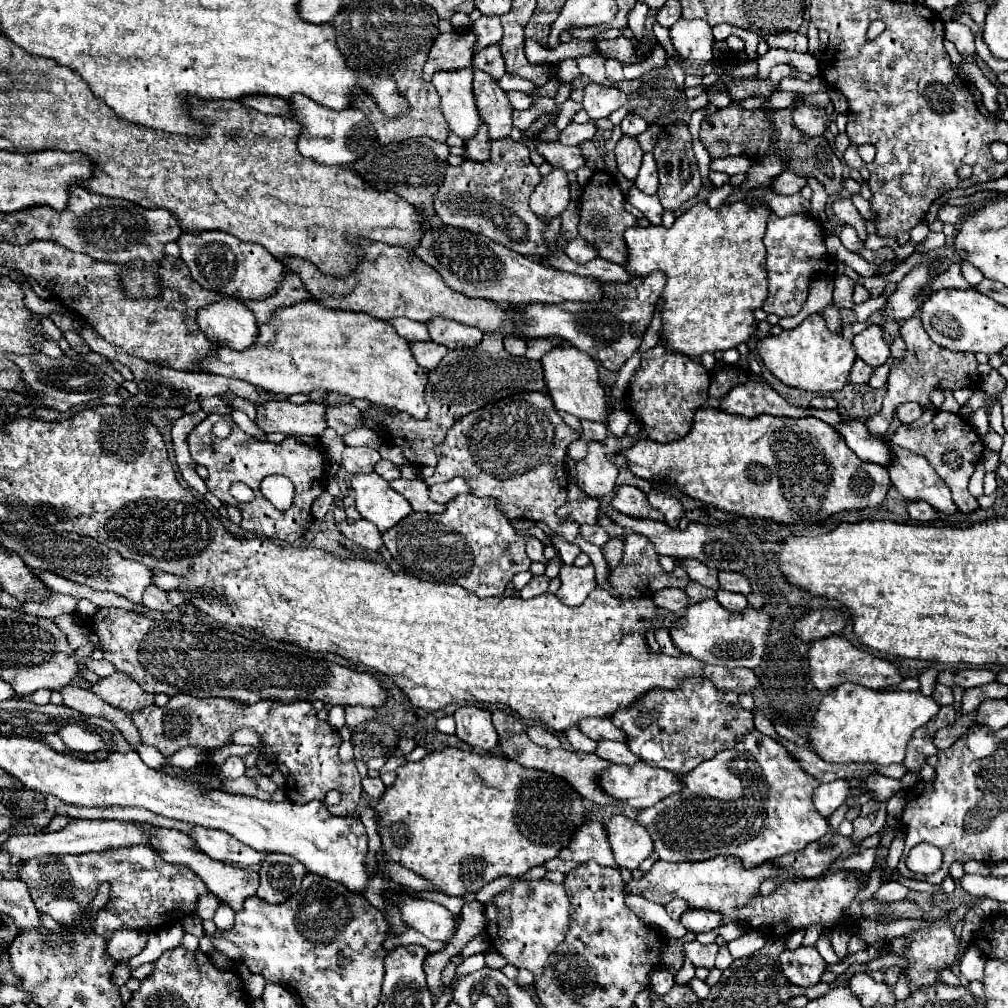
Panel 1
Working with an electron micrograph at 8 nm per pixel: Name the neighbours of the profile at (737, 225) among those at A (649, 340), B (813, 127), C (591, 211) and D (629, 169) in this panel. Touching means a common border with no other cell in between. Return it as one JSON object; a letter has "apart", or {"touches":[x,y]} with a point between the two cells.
{"A":{"touches":[660,320]},"B":"apart","C":{"touches":[625,244]},"D":"apart"}

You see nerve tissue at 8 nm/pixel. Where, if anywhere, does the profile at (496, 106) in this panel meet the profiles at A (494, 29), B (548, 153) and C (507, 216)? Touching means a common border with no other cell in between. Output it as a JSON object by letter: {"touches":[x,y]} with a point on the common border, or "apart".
{"A":"apart","B":"apart","C":{"touches":[499,138]}}

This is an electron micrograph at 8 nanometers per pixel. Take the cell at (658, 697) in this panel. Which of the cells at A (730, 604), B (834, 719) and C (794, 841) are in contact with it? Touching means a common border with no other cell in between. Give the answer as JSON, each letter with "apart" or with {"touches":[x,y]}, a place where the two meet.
{"A":"apart","B":"apart","C":{"touches":[717,752]}}

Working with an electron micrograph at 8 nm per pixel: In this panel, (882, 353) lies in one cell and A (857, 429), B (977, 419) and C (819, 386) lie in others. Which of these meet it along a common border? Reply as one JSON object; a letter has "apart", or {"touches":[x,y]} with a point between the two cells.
{"A":"apart","B":"apart","C":{"touches":[854,349]}}

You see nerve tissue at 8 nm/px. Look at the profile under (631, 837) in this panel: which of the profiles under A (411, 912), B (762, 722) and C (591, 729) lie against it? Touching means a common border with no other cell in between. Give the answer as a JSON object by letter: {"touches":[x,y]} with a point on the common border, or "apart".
{"A":"apart","B":"apart","C":"apart"}

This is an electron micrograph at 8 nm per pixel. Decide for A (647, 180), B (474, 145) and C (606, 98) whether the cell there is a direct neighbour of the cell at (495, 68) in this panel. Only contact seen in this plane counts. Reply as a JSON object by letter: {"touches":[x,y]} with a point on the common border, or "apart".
{"A":"apart","B":"apart","C":"apart"}

